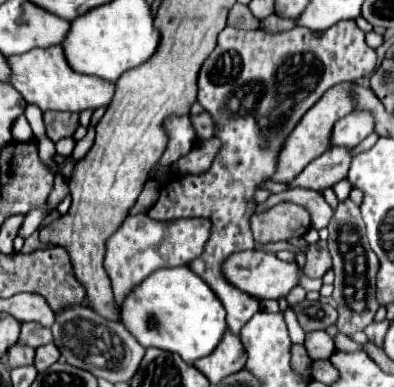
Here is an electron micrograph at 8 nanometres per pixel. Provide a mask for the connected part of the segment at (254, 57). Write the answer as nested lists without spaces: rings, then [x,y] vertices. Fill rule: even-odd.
[[[341,20],[329,30],[323,32],[321,38],[315,38],[315,34],[307,28],[293,28],[287,32],[265,32],[261,28],[257,30],[235,30],[227,26],[219,34],[217,48],[209,54],[209,58],[203,62],[199,72],[199,96],[197,102],[213,116],[213,124],[217,124],[215,138],[221,142],[221,148],[211,164],[211,168],[203,174],[177,174],[171,176],[167,184],[163,182],[159,188],[159,200],[153,208],[147,210],[147,216],[159,222],[177,220],[177,218],[209,218],[211,220],[211,236],[205,244],[205,252],[189,262],[189,268],[201,276],[211,290],[219,296],[227,310],[227,326],[233,334],[239,334],[243,324],[259,312],[259,302],[225,282],[221,274],[221,262],[225,256],[241,250],[253,250],[253,234],[249,228],[249,218],[255,214],[255,190],[273,176],[277,170],[277,152],[281,152],[289,132],[299,124],[299,120],[305,116],[305,112],[335,84],[341,82],[355,82],[375,70],[377,54],[373,48],[365,44],[365,34],[357,28],[355,20]]]

